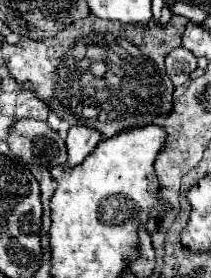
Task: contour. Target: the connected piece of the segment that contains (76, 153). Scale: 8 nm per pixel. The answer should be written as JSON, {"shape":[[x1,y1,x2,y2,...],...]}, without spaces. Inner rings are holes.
{"shape":[[70,126,66,146,68,146,68,166,78,166,100,142,102,134,86,126]]}

